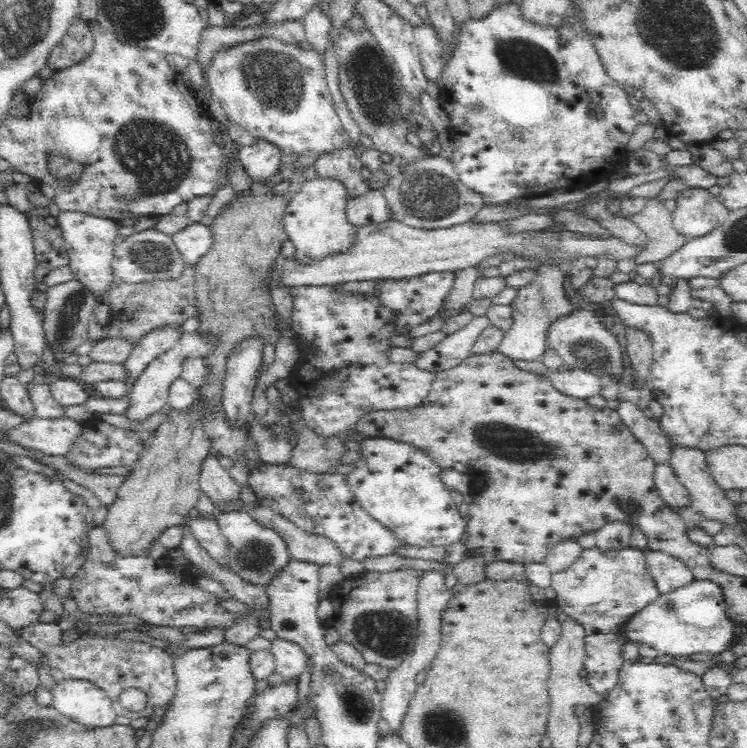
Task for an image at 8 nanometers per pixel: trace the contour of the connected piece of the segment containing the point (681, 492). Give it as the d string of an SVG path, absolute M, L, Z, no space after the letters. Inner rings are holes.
M670 462L657 464L655 468L655 485L662 497L662 501L672 509L680 512L691 506L691 498L686 487L674 474Z

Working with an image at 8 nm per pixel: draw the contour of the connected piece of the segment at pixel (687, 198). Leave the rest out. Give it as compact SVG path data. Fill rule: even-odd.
M687 187L676 198L674 229L690 239L713 232L729 218L729 210L707 189Z

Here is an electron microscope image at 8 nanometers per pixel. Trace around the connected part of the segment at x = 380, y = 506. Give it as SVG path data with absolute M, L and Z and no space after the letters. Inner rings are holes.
M364 438L360 440L360 460L350 474L344 474L350 494L366 509L368 515L386 527L400 544L411 547L449 547L460 541L466 521L458 512L459 507L450 497L450 491L438 479L441 468L422 451L391 438Z

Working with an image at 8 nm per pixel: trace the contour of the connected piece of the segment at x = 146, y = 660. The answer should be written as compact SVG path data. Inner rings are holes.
M58 621L52 624L38 622L28 628L20 629L19 633L46 657L50 668L58 668L64 678L90 681L101 688L112 700L113 710L118 716L126 716L130 720L146 718L145 716L153 715L156 710L173 700L176 679L172 666L172 654L168 650L153 648L144 642L106 639L100 635L85 635L66 643ZM126 688L139 688L146 692L148 704L142 712L129 712L120 705L120 694Z

